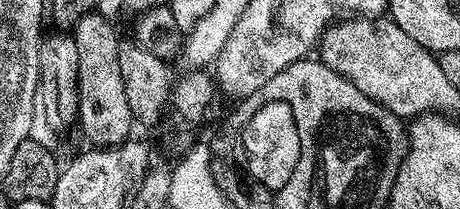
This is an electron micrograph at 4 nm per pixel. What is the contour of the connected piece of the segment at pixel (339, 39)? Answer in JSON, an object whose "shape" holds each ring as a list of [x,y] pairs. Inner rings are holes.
{"shape":[[[372,17],[369,22],[352,22],[352,26],[340,26],[324,38],[324,54],[319,61],[350,82],[362,96],[374,100],[390,100],[400,111],[421,115],[427,111],[426,84],[444,82],[439,59],[423,46],[414,41],[396,23],[388,20],[377,21]],[[416,58],[416,64],[409,68],[404,77],[404,65]]]}

